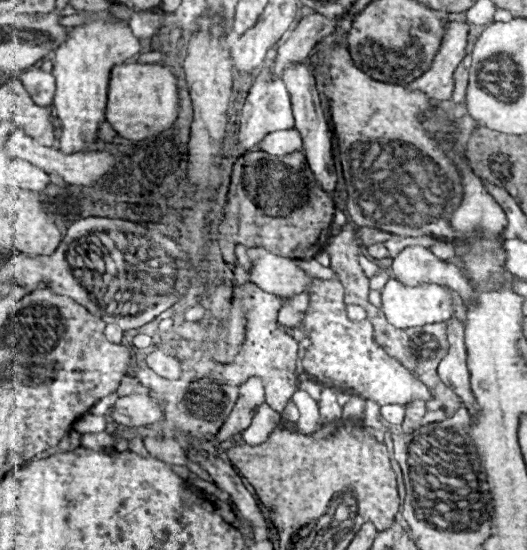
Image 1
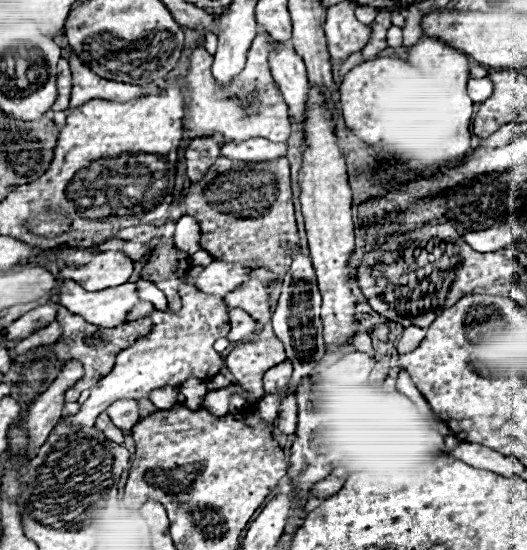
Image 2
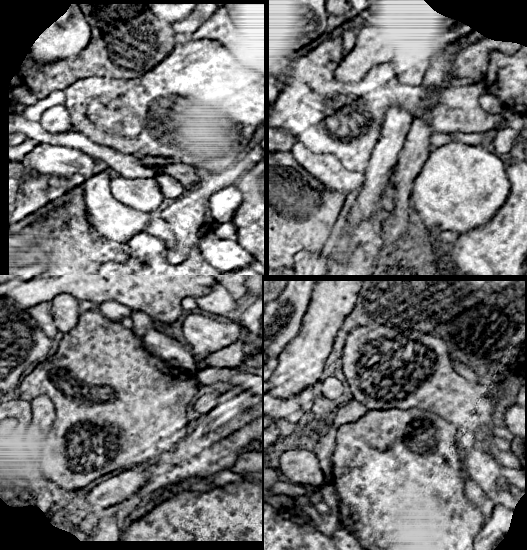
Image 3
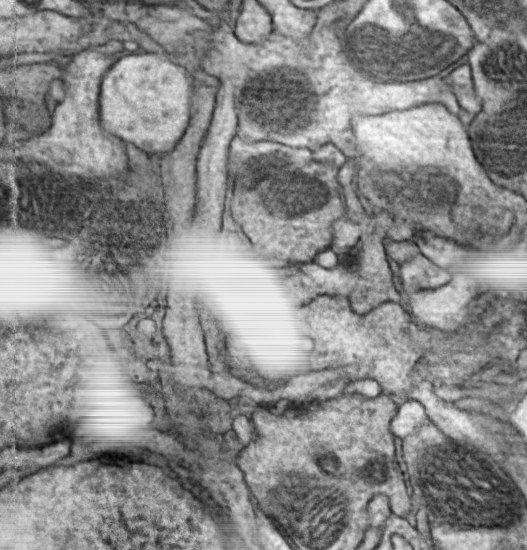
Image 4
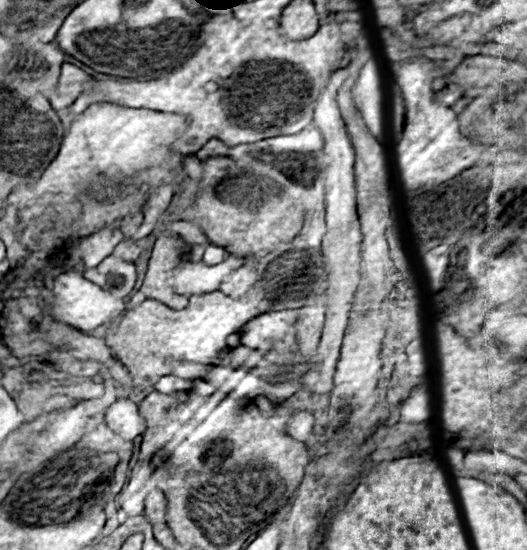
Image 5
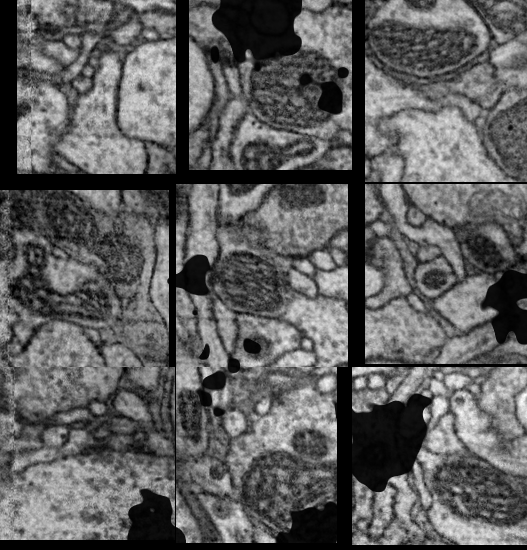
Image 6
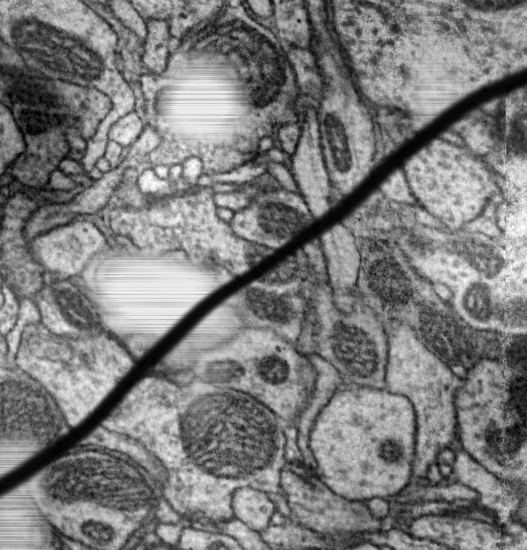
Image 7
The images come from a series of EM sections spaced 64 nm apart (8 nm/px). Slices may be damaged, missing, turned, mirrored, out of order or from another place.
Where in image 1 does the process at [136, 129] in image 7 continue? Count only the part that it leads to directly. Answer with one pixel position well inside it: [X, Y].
[394, 413]

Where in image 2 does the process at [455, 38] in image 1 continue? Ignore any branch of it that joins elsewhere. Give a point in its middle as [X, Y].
[86, 86]

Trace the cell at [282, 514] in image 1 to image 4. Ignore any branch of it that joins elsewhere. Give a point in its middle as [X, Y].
[354, 431]

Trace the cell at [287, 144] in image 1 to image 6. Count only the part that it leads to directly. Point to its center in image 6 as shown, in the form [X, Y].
[264, 156]

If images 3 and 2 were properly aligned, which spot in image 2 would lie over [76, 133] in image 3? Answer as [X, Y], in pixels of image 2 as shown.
[20, 253]

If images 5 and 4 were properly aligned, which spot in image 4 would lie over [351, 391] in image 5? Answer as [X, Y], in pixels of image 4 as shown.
[198, 397]

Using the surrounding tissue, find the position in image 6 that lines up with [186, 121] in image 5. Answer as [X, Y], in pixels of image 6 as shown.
[369, 123]

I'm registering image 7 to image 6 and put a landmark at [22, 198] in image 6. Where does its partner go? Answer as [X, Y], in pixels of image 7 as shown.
[489, 358]

